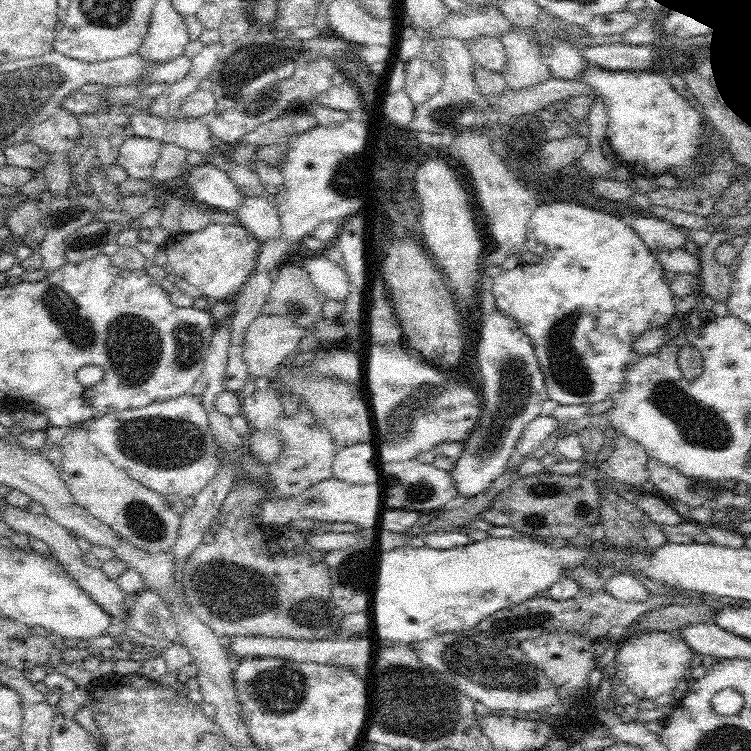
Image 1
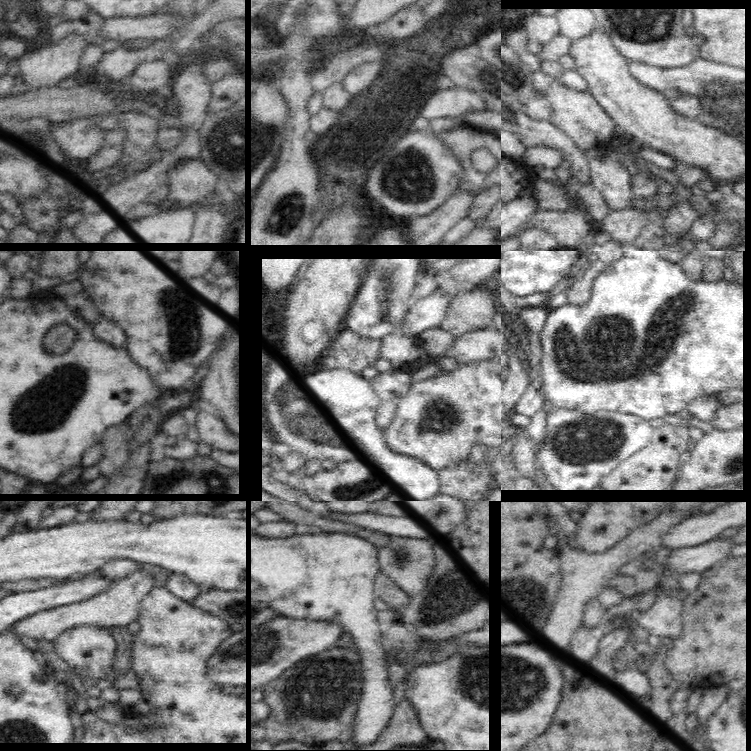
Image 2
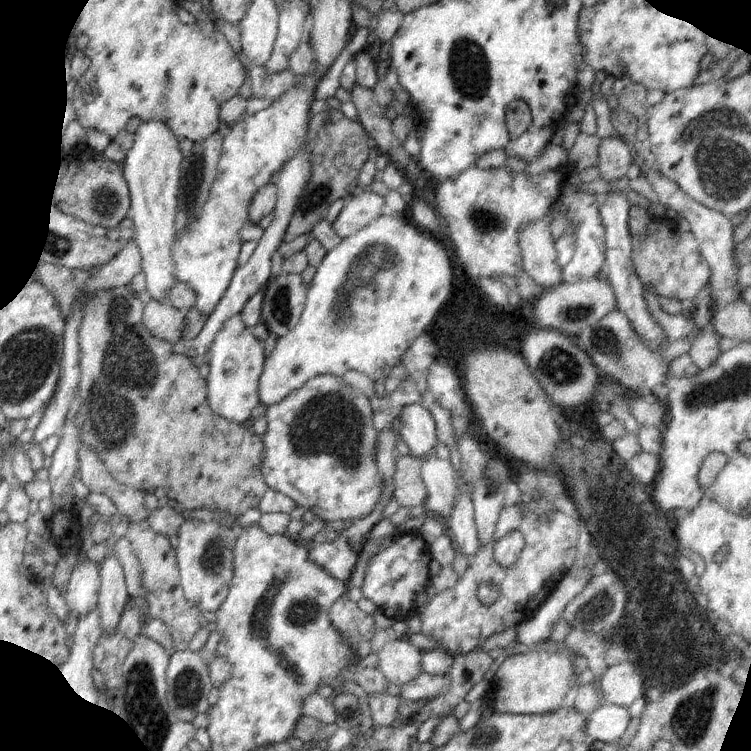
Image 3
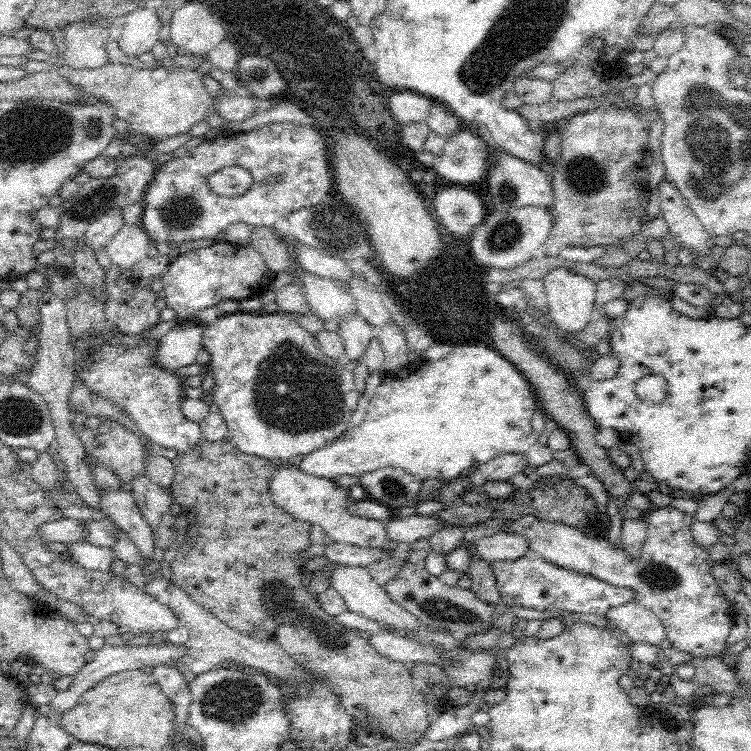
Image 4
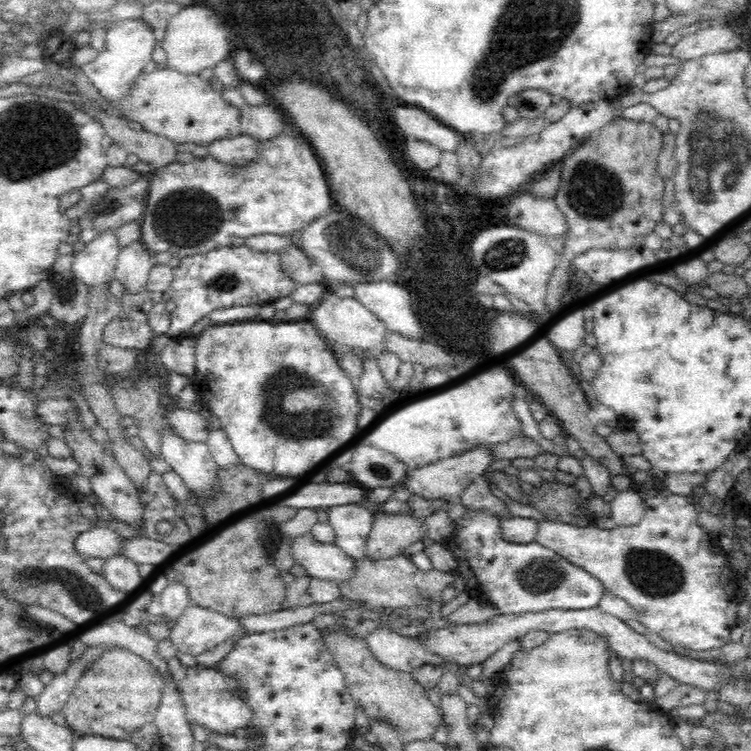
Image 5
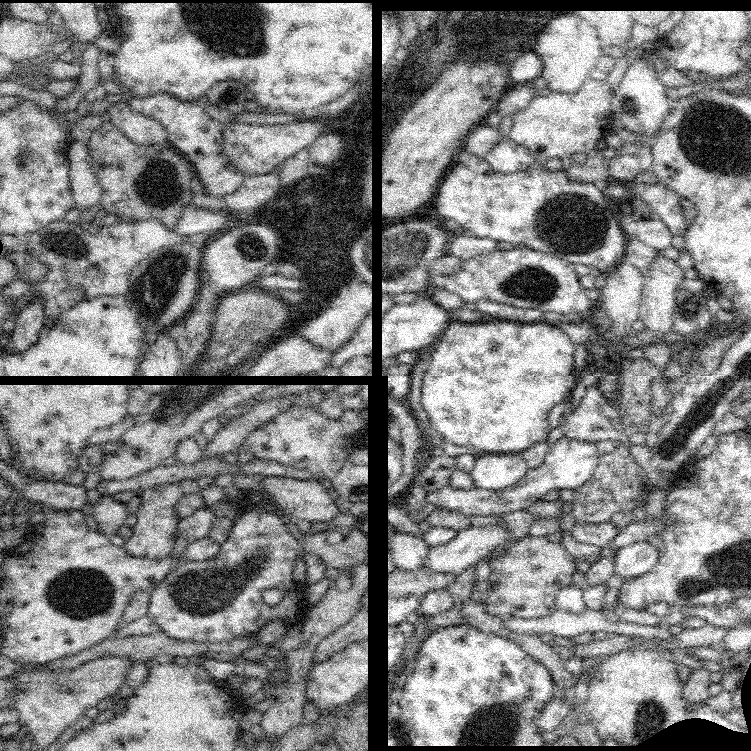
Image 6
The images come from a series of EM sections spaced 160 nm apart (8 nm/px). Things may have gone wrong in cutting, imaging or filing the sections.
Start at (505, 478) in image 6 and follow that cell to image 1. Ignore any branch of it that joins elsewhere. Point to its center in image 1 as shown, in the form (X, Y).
(334, 501)

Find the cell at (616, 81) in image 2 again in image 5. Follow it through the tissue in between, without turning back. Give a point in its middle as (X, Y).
(3, 171)

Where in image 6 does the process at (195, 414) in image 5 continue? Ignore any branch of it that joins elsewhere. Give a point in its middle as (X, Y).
(586, 422)

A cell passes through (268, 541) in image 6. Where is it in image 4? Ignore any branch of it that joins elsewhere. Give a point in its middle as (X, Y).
(535, 583)

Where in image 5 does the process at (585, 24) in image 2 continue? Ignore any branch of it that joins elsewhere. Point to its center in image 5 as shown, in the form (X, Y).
(129, 47)

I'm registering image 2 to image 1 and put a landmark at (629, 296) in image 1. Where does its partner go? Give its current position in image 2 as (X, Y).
(110, 280)

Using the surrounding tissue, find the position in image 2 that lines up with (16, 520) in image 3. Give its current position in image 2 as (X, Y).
(637, 656)

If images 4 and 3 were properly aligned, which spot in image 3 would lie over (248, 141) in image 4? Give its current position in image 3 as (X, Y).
(536, 588)

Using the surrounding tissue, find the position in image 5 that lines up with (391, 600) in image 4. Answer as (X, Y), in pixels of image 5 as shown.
(384, 588)

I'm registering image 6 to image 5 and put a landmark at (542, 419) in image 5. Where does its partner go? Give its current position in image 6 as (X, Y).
(192, 441)

